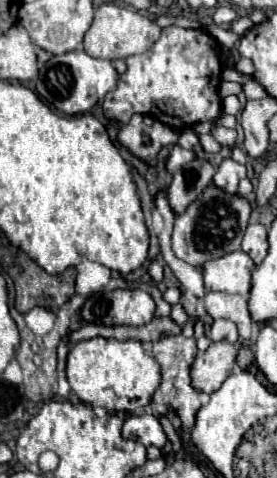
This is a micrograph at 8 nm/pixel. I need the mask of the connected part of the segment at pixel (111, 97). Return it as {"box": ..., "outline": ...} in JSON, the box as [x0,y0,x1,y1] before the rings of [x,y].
{"box":[104,27,222,129],"outline":[[[166,27],[150,51],[126,59],[126,73],[118,77],[116,89],[104,97],[104,115],[118,123],[128,123],[134,113],[152,113],[172,129],[190,129],[200,121],[220,117],[220,79],[218,75],[212,77],[212,73],[222,73],[220,55],[218,43],[202,29]]]}

